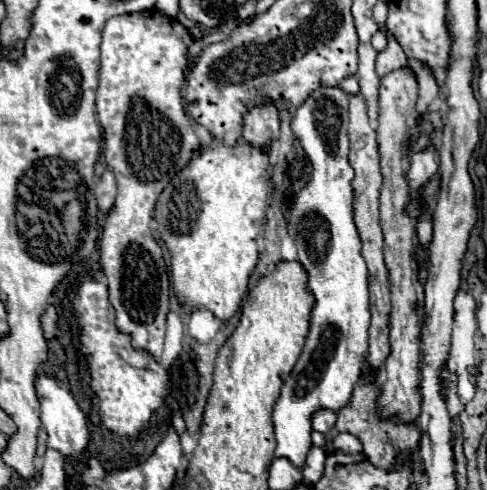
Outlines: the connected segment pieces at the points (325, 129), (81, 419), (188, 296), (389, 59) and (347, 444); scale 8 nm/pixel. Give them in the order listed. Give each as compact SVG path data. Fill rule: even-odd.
M318 88L310 98L296 110L292 110L292 130L300 140L304 152L308 154L314 172L310 182L300 190L294 208L290 212L288 234L298 244L298 260L304 270L310 274L308 286L316 298L312 310L310 332L302 350L300 360L296 362L290 376L284 380L282 394L274 404L274 434L276 434L276 456L288 458L290 464L298 470L306 464L306 454L312 448L312 416L318 410L338 412L354 390L354 384L362 376L364 356L368 352L368 331L371 322L369 302L369 276L366 262L360 254L362 240L354 224L352 208L352 180L354 170L348 164L348 96L340 88Z
M40 374L36 380L36 392L40 398L40 406L42 406L42 426L48 432L48 448L58 450L64 458L70 458L72 462L80 462L82 460L82 452L88 446L88 426L86 426L86 416L84 412L78 408L76 400L72 398L70 392L66 392L64 388L60 388L52 378Z
M212 140L160 194L154 218L172 256L172 288L182 306L206 308L224 324L238 310L260 256L258 234L272 194L266 168L266 152L244 142L228 148Z
M388 34L388 38L390 38L388 48L384 52L380 52L376 58L376 72L380 76L384 76L384 74L388 74L388 72L392 72L392 70L396 70L408 62L404 56L404 50L396 42L396 38L392 34Z
M338 434L332 446L338 452L362 452L362 442L352 434Z

